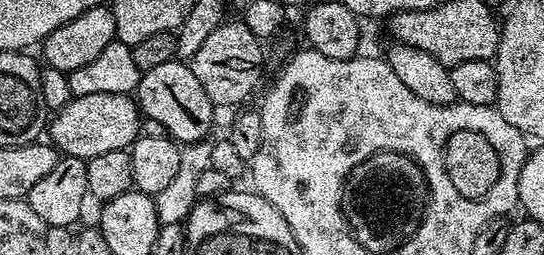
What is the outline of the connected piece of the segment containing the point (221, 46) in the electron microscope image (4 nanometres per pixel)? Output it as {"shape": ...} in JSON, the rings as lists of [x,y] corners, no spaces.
{"shape":[[[225,20],[206,36],[202,48],[190,59],[190,65],[194,76],[198,76],[198,84],[206,88],[206,96],[210,96],[213,107],[239,107],[244,104],[239,102],[246,101],[255,92],[264,74],[264,50],[260,46],[263,46],[261,39],[256,38],[242,20]]]}

